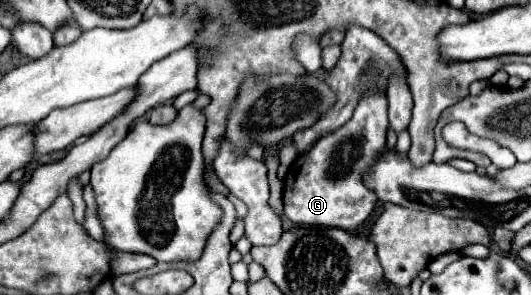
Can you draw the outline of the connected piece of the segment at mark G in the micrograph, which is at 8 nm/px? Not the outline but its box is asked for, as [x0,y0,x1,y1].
[283,90,387,228]

